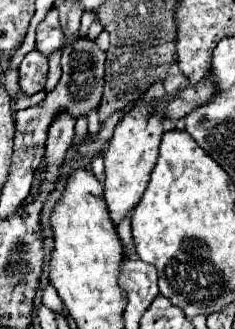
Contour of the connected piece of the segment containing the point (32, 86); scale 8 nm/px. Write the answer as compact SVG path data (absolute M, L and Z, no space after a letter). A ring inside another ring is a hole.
M32 50L20 64L20 80L18 80L20 90L26 96L44 90L46 76L48 76L48 58L38 50Z

